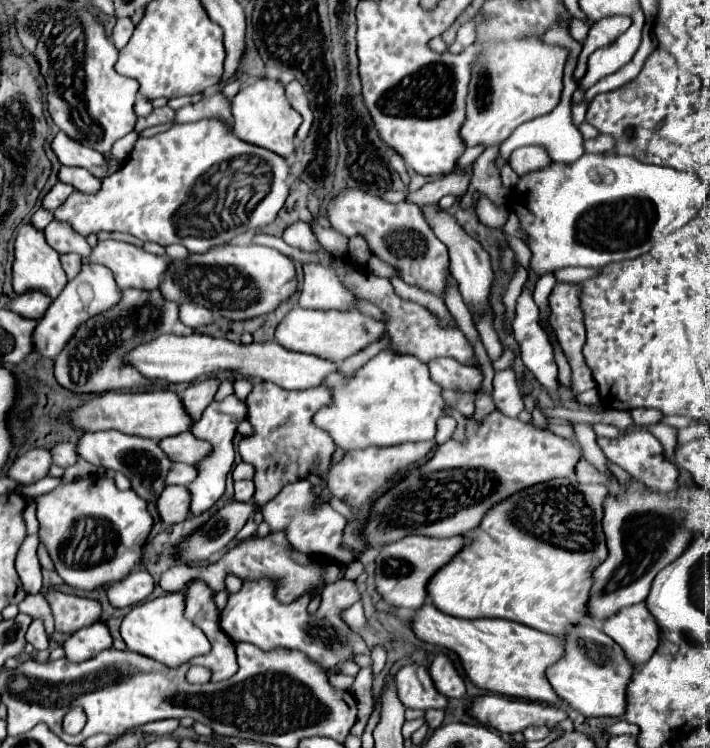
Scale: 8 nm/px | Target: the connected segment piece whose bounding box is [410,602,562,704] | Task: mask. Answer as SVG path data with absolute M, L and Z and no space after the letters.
M426 602L410 618L410 628L420 642L446 648L460 658L468 680L480 690L502 694L510 698L556 702L544 670L562 656L562 642L556 636L516 624L510 620L464 620L440 612L434 604Z

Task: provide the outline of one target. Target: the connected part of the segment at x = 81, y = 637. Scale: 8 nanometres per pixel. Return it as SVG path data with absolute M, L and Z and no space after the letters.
M94 622L90 626L84 626L64 642L66 658L70 662L90 660L94 654L110 646L112 646L112 636L104 622Z

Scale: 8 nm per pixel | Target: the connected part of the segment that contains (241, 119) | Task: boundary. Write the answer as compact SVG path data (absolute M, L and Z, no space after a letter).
M262 78L252 86L244 86L232 98L232 116L234 116L234 132L240 140L252 140L252 144L268 148L284 158L292 156L294 134L302 124L302 116L288 102L282 82Z

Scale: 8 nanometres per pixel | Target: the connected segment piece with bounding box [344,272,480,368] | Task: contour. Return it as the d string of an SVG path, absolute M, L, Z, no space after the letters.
M348 272L348 276L344 276L344 280L348 280L348 284L352 284L352 288L356 286L356 292L360 292L360 296L368 296L368 300L372 304L376 304L388 316L386 326L388 326L388 334L392 338L394 350L402 350L402 354L412 354L422 362L428 362L428 360L440 358L440 356L450 356L450 358L456 358L460 364L480 368L476 354L474 354L474 346L470 344L470 340L458 326L456 328L440 326L440 318L436 314L432 314L430 310L426 310L424 306L420 306L416 302L396 296L390 280L384 280L378 276L352 276L352 272Z

